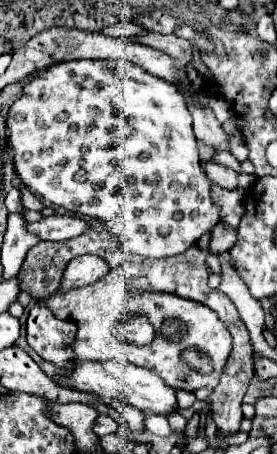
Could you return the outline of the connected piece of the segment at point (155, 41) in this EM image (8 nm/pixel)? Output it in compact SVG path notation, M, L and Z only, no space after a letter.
M144 32L138 36L132 36L130 40L134 40L136 44L146 44L150 48L162 50L168 56L174 56L174 60L178 60L178 64L186 66L192 60L192 46L188 40L178 38L178 36L164 36L164 34L156 34L156 32Z

